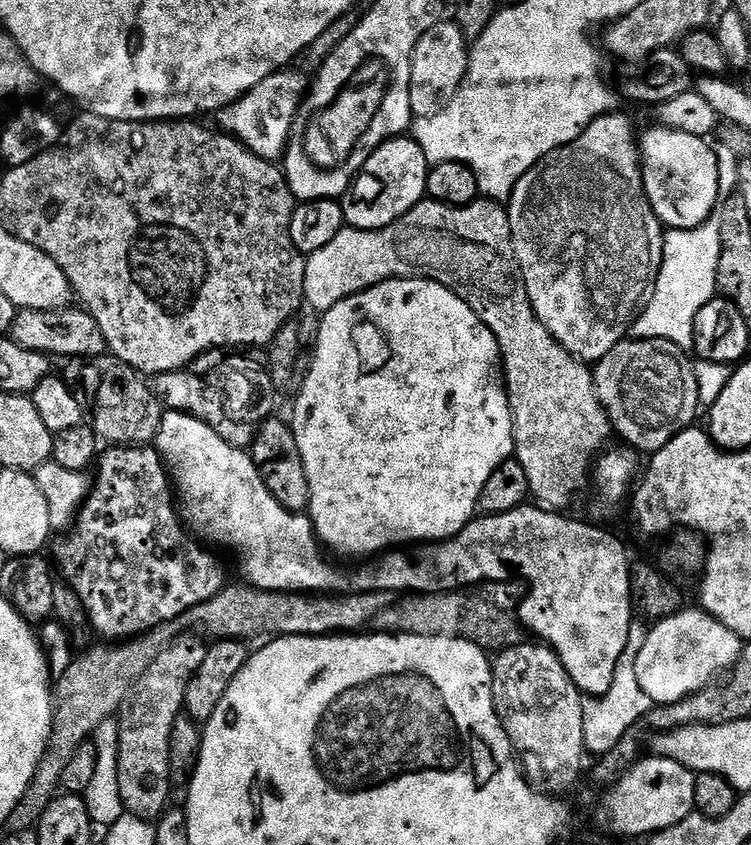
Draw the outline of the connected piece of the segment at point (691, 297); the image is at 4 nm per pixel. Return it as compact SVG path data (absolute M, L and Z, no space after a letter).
M716 216L707 220L704 224L700 224L696 228L673 228L665 231L664 233L664 246L663 246L663 262L660 267L660 273L658 274L658 282L656 283L656 289L654 294L650 298L650 302L645 306L640 317L636 320L636 323L632 325L630 332L635 339L638 340L669 340L674 342L674 346L688 350L693 347L692 339L694 338L694 330L696 329L696 319L698 314L702 310L702 306L706 306L706 302L710 302L716 295L716 271L718 270L718 258L721 257L721 239L719 237L719 223Z

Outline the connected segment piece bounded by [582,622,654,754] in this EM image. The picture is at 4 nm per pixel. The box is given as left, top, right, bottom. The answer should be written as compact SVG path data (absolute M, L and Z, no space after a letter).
M633 622L630 626L626 650L622 650L622 658L618 658L618 666L614 670L614 682L610 682L610 690L606 690L604 696L590 696L582 702L584 747L589 753L603 754L614 750L614 746L618 746L618 742L622 742L625 734L637 727L640 719L654 706L646 690L638 686L636 677L638 650L642 650L647 637L648 628L643 623Z

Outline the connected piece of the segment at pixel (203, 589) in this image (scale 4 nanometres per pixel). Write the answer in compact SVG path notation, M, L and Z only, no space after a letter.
M112 446L109 449L109 452L105 456L103 453L99 457L98 463L95 465L94 473L96 472L96 480L94 476L90 484L90 491L85 496L84 503L80 505L80 510L76 513L76 519L67 533L69 536L65 540L58 541L56 544L56 560L54 559L54 564L58 569L59 575L60 572L64 575L61 577L75 590L78 598L82 600L82 606L88 611L88 623L94 629L95 635L97 632L100 638L108 642L123 642L137 636L142 636L145 632L159 629L161 626L164 626L160 624L166 623L167 620L176 620L179 616L181 619L194 606L205 604L207 600L218 595L226 587L226 580L224 580L223 566L207 552L207 550L209 551L207 547L197 543L186 531L185 525L180 519L177 505L174 503L174 488L170 483L168 470L164 467L164 462L161 460L159 454L157 454L155 447Z

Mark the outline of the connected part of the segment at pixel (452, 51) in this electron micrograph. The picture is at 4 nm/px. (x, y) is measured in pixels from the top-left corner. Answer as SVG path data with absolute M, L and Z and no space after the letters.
M442 18L422 38L418 38L418 46L414 46L414 54L410 58L410 110L415 118L434 118L434 114L442 114L450 102L454 102L454 94L462 86L468 73L468 54L470 42L462 34L455 19Z

